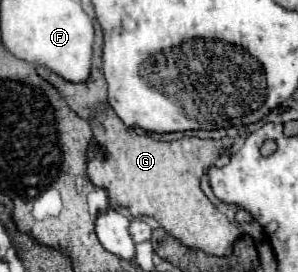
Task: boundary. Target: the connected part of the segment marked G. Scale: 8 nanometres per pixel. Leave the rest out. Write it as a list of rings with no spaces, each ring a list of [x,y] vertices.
[[[95,24],[93,68],[89,80],[83,84],[73,84],[65,82],[55,72],[49,72],[49,76],[45,78],[59,90],[69,108],[91,124],[93,138],[87,150],[89,180],[93,182],[93,186],[107,192],[111,208],[131,208],[131,212],[121,212],[123,216],[153,216],[181,244],[203,250],[211,256],[229,256],[241,232],[237,224],[229,222],[225,214],[221,214],[209,202],[209,198],[199,186],[201,176],[219,158],[221,148],[215,140],[201,140],[189,136],[173,142],[159,142],[153,140],[149,134],[137,134],[133,128],[127,128],[115,116],[113,108],[107,102],[107,84],[101,72],[101,54],[103,34],[99,24]]]

